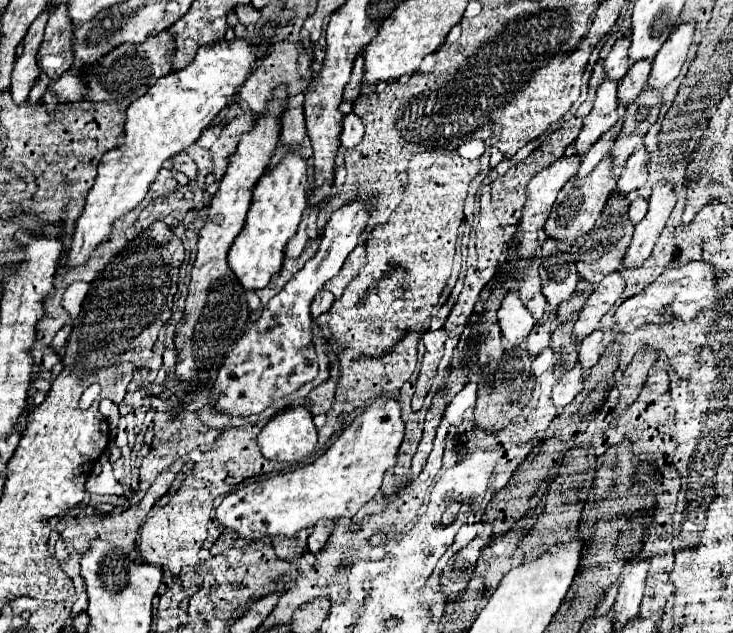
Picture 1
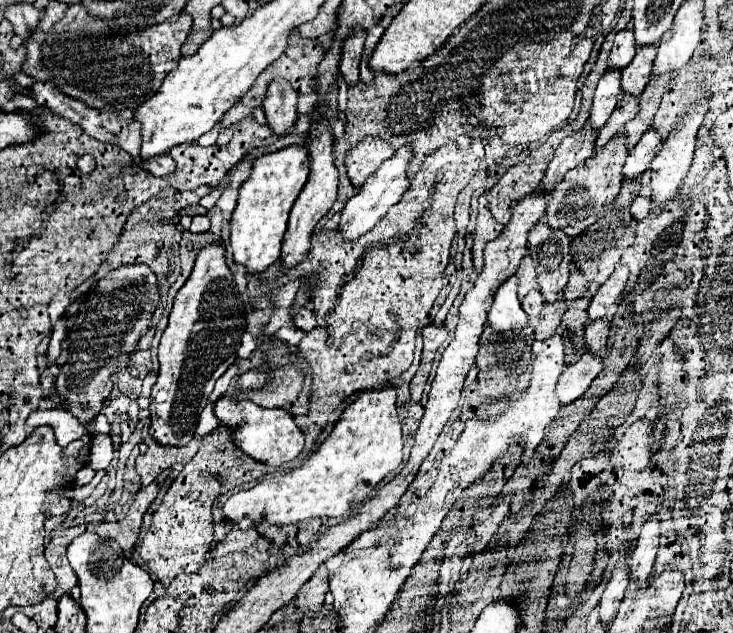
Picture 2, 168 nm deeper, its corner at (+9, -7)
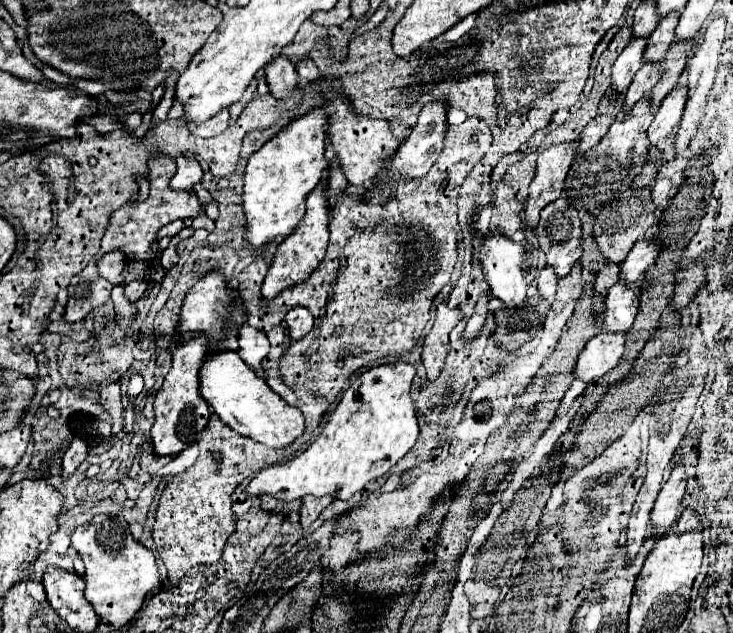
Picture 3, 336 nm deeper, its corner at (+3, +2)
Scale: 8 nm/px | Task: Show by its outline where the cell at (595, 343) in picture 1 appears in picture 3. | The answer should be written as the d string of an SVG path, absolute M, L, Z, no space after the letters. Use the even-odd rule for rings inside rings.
M642 278L630 286L614 284L606 296L606 314L604 328L610 332L630 330L634 316L638 312L638 296L642 288Z

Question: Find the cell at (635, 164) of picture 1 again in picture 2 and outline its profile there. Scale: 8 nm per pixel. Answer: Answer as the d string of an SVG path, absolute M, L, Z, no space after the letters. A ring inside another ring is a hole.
M650 127L642 135L638 145L630 151L626 165L624 165L624 177L634 179L634 177L642 175L648 169L648 165L652 163L652 159L656 157L656 153L660 151L660 145L662 145L662 135L654 127Z

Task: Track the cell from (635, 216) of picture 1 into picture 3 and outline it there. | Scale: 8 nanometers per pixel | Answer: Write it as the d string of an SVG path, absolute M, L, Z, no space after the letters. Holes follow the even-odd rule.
M664 178L664 180L656 180L656 184L652 186L652 202L656 204L656 206L660 206L666 198L668 198L668 194L670 194L670 180L668 178Z

